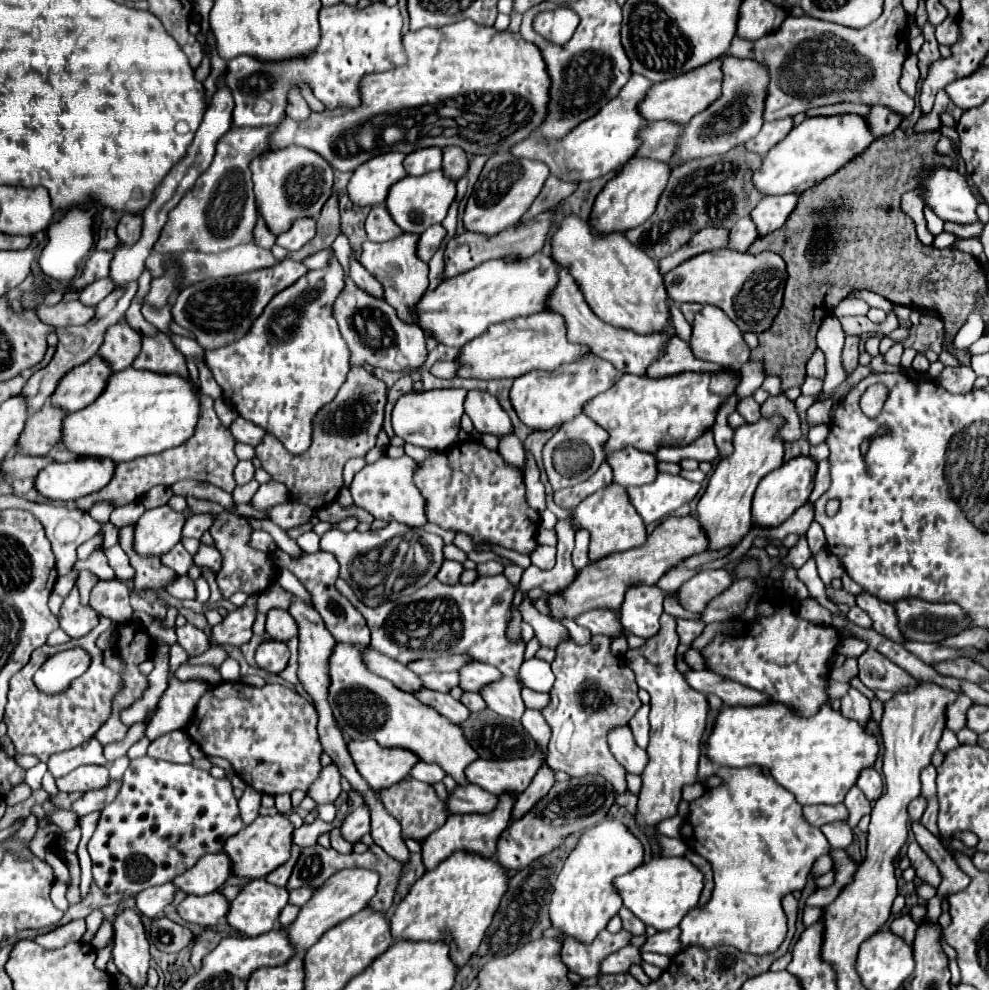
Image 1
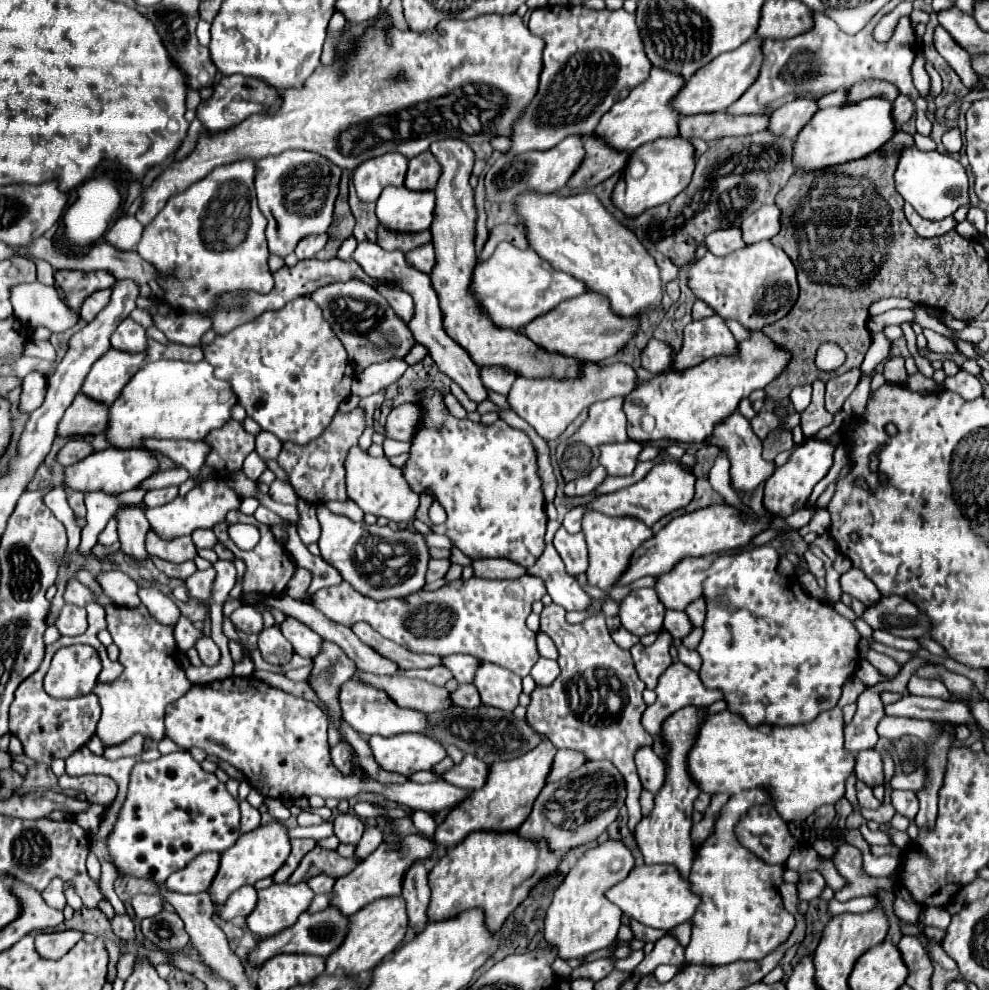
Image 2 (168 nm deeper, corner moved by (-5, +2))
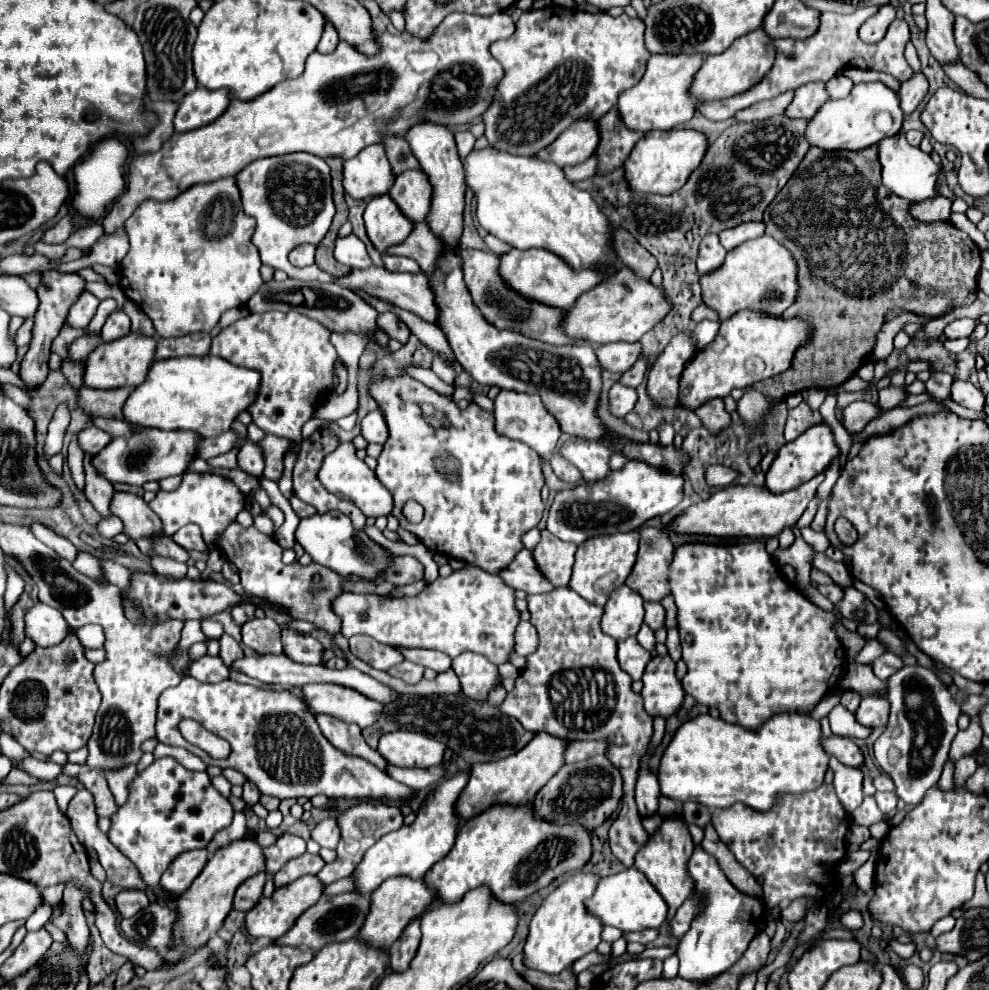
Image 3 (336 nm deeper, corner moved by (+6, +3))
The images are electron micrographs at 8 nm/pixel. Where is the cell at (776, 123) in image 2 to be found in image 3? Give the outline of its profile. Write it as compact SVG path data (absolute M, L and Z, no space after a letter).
M810 82L796 90L792 104L786 110L786 116L792 118L812 118L820 106L828 100L826 84L824 82Z

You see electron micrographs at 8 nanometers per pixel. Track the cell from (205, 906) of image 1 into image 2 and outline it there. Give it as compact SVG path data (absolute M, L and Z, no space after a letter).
M245 885L231 893L231 897L223 905L215 905L215 915L219 915L225 921L233 919L245 919L257 901L257 891L251 885Z

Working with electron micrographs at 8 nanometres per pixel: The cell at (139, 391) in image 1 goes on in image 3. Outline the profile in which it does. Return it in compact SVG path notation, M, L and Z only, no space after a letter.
M184 356L156 360L140 388L124 404L124 418L130 424L154 426L162 430L192 430L202 438L220 436L230 430L240 412L248 410L258 396L260 372L230 364L220 356Z

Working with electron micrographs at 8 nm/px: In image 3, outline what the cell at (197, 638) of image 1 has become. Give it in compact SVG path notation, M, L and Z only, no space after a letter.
M208 654L202 656L202 658L198 658L192 664L192 668L188 670L188 674L192 678L196 678L198 682L210 682L210 684L222 682L222 680L226 680L230 676L230 672L224 666L224 662L222 662L220 656L208 656Z

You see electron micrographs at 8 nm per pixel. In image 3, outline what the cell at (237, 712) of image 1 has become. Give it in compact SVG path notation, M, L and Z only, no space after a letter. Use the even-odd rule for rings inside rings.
M186 676L176 688L168 688L168 692L160 696L156 736L162 744L186 748L188 752L200 756L206 764L242 772L246 780L260 788L262 794L270 794L280 800L324 794L332 800L380 798L390 802L408 802L414 792L392 780L372 762L336 750L320 732L314 714L310 714L306 704L290 692L258 690L234 680L200 684L198 680ZM182 718L192 718L212 734L228 740L230 756L214 760L202 748L186 742L178 730L178 722Z

